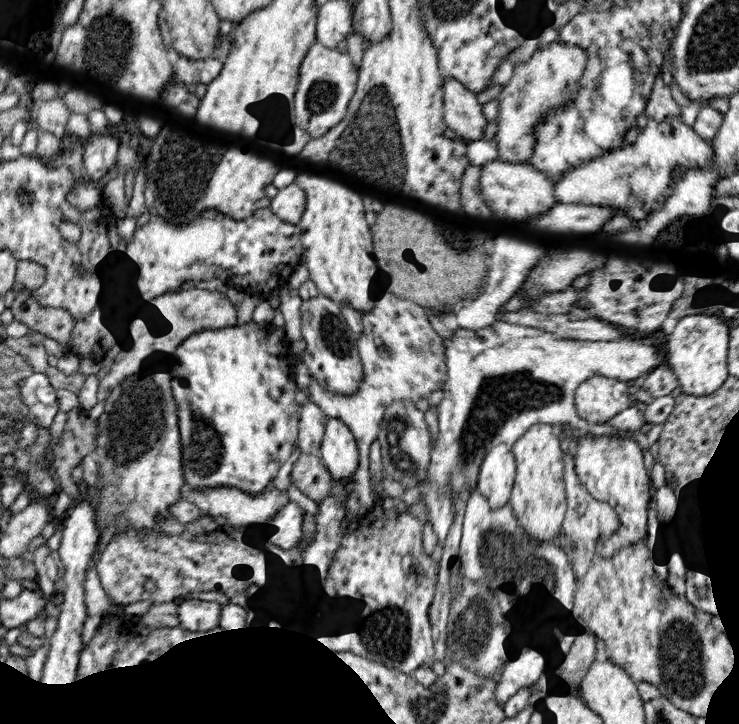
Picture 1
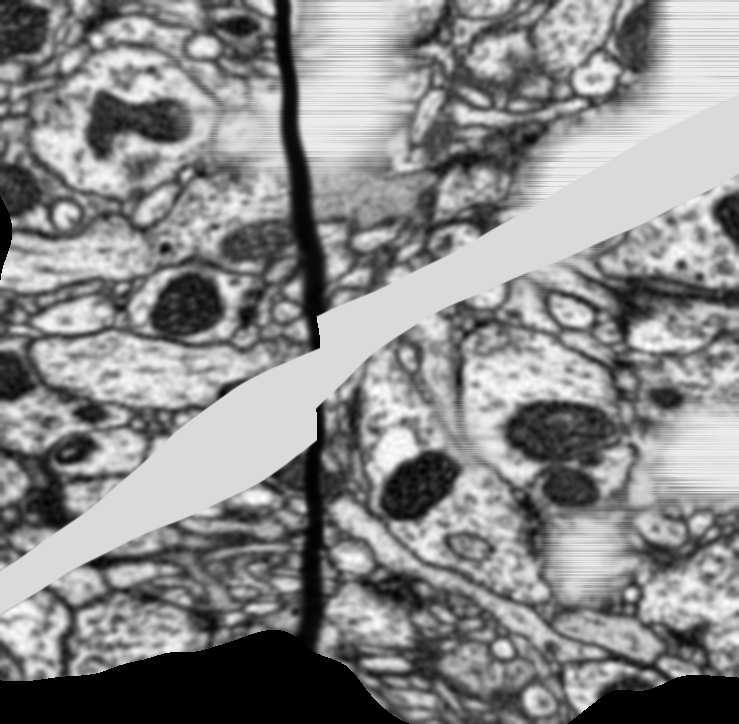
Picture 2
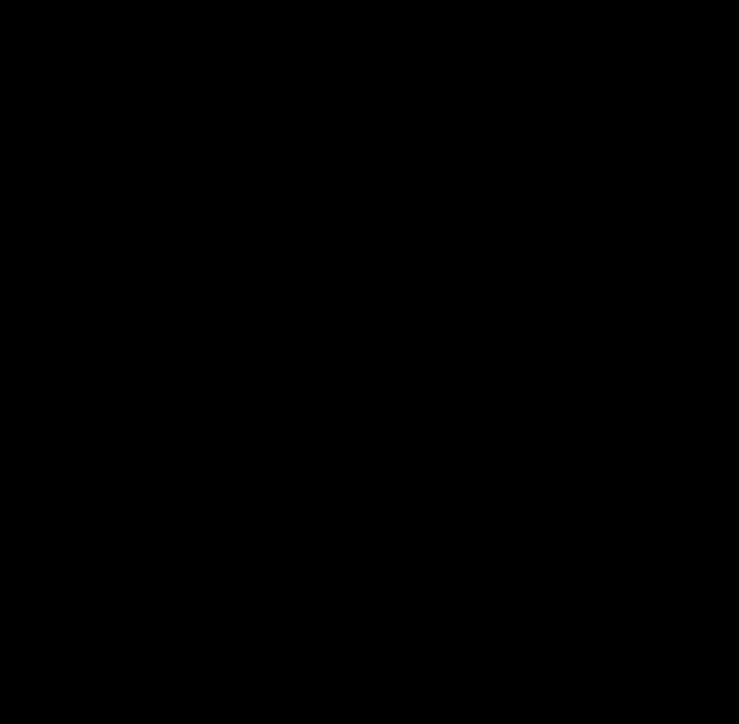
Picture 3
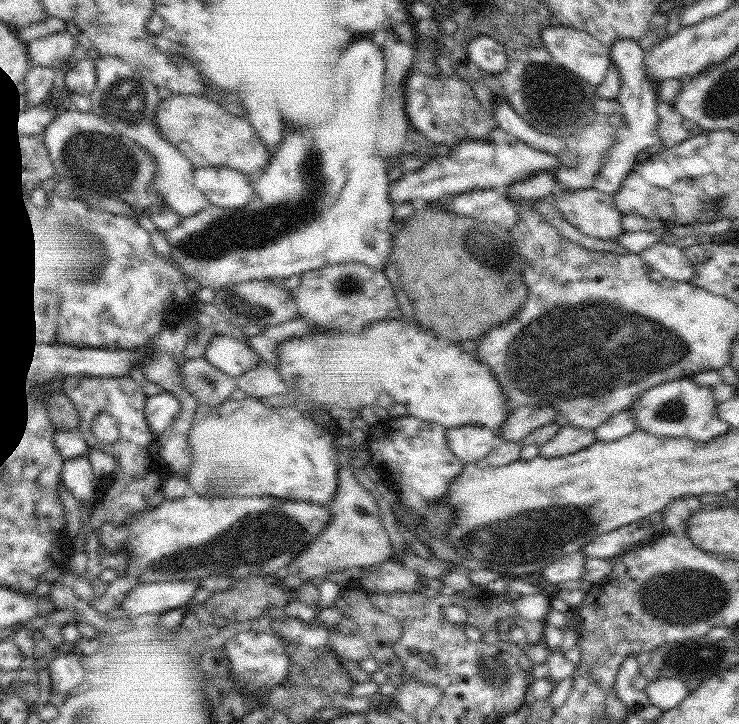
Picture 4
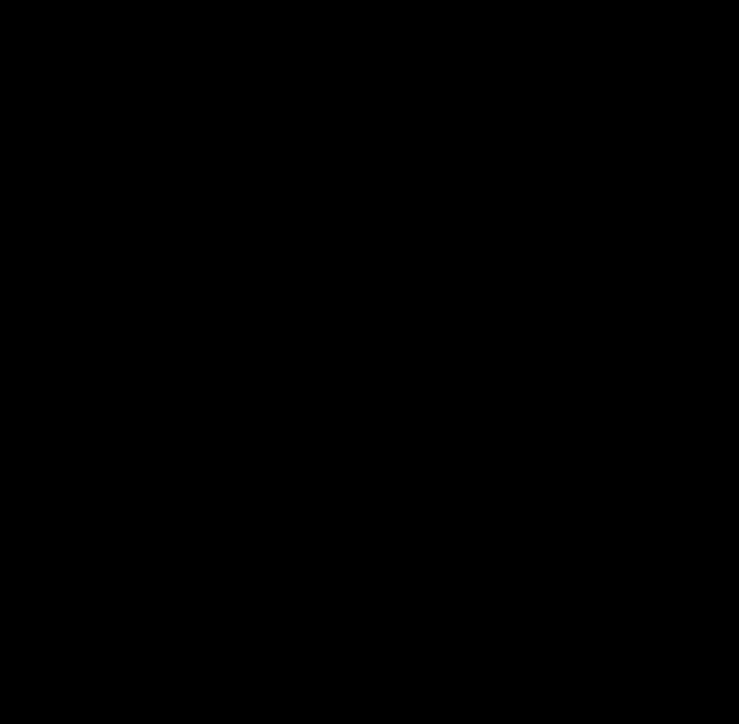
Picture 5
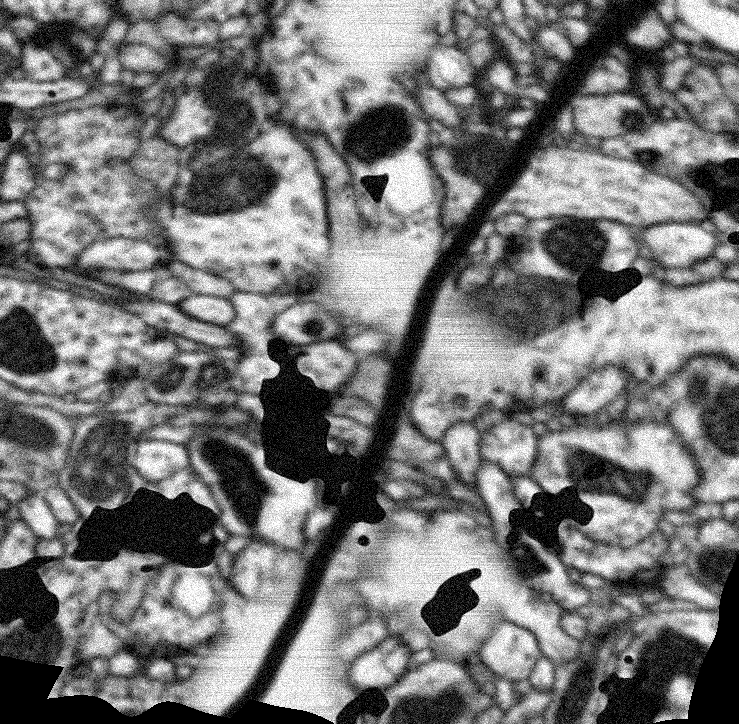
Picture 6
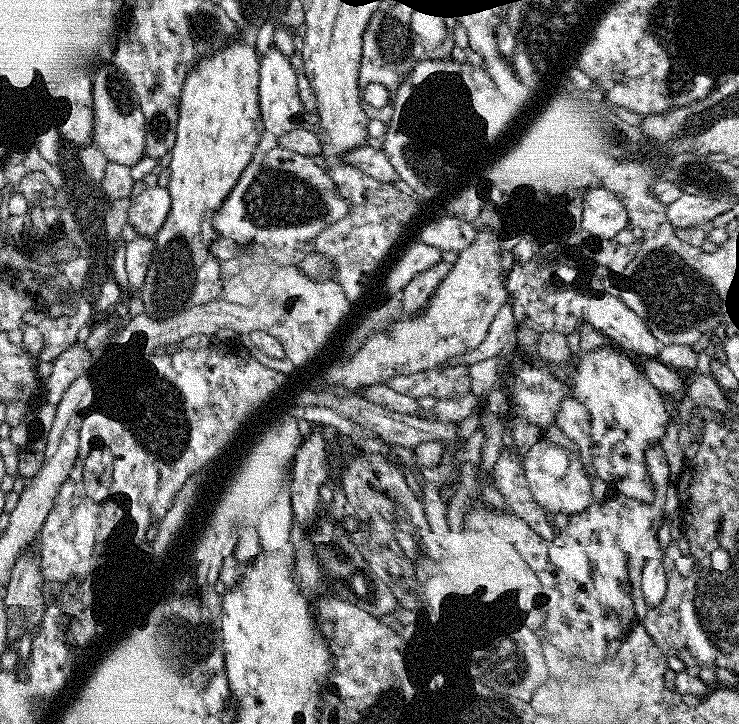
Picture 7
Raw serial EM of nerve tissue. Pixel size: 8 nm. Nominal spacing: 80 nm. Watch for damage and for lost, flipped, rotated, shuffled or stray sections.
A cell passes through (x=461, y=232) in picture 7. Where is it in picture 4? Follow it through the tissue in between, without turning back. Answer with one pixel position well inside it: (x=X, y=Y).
(x=637, y=101)

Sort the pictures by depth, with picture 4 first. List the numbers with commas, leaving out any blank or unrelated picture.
4, 1, 6, 2, 7

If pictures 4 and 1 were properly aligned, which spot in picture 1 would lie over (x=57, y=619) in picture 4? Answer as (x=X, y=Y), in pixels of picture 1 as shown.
(x=53, y=628)

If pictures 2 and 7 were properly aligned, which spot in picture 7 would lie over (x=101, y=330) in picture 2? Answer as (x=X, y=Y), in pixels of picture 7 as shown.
(x=260, y=124)

